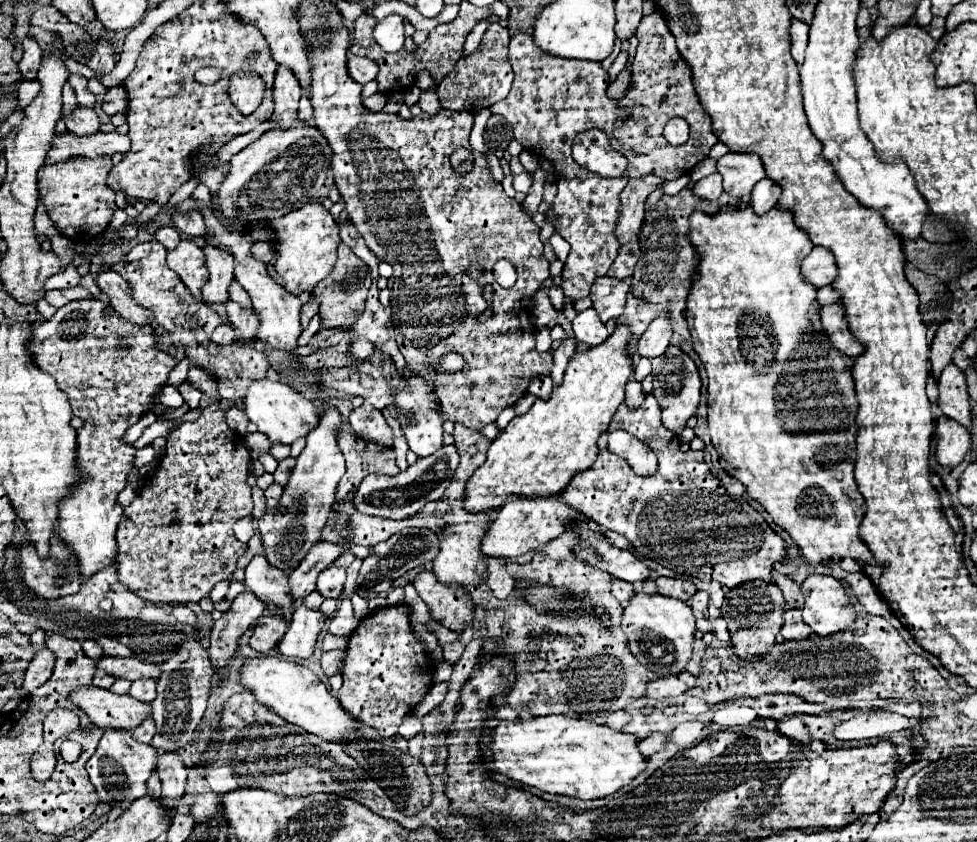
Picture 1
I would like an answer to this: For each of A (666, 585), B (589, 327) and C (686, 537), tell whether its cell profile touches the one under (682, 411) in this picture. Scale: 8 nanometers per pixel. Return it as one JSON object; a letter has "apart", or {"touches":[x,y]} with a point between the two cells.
{"A":"apart","B":"apart","C":{"touches":[661,412]}}

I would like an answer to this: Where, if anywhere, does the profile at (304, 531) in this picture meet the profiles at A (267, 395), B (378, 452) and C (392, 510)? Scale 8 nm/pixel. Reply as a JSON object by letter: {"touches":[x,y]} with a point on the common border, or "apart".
{"A":{"touches":[314,428]},"B":{"touches":[344,460]},"C":"apart"}

